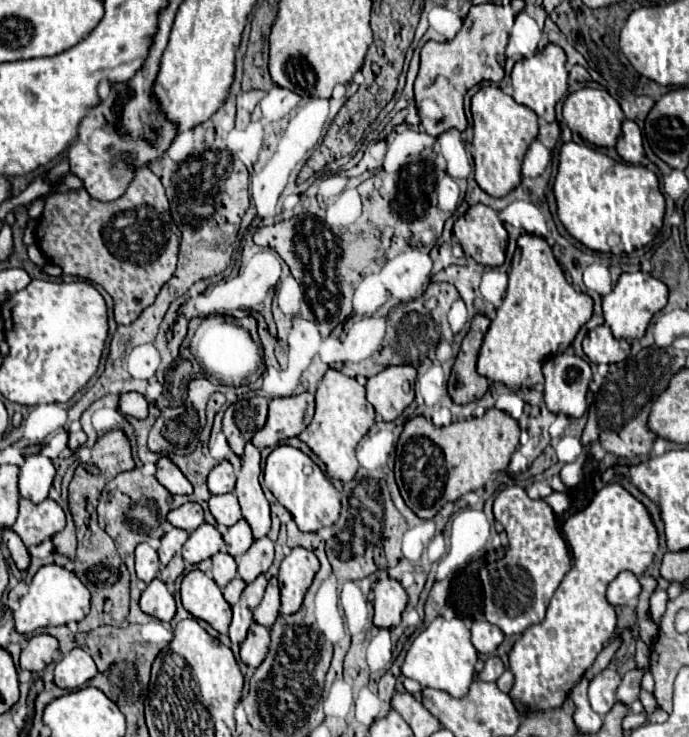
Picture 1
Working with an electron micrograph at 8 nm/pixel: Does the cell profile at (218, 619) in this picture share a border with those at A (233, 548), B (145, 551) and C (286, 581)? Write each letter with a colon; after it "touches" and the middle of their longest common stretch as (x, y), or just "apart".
A: apart
B: apart
C: apart

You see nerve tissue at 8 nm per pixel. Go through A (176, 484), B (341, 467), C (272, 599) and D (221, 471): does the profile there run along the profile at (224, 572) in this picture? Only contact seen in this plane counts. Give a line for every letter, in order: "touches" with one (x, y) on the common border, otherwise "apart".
A: apart
B: apart
C: apart
D: apart

